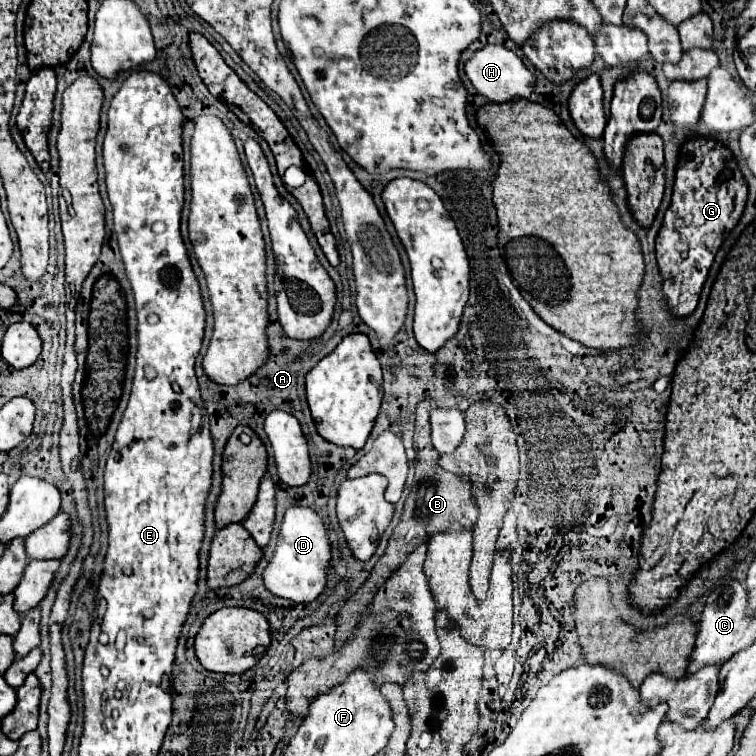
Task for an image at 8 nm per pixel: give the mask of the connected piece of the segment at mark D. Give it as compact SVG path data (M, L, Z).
M291 506L285 512L279 538L281 540L275 548L273 560L263 572L267 590L295 604L309 604L317 600L327 586L327 570L331 562L331 542L329 542L329 534L323 520L311 508Z

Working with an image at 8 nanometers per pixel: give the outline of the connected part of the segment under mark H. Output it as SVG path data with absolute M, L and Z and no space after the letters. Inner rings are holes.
M485 46L473 54L465 64L465 74L479 94L489 102L509 102L513 98L529 98L535 88L535 74L523 64L523 60L505 46Z

